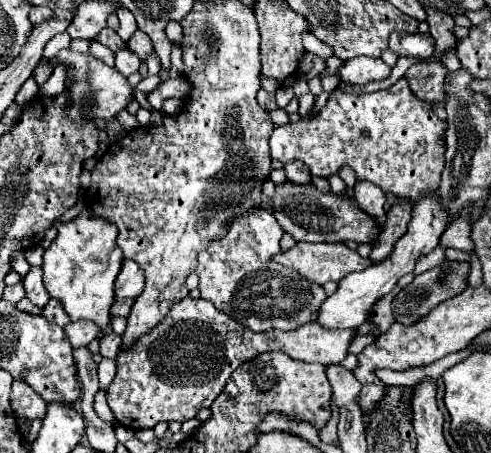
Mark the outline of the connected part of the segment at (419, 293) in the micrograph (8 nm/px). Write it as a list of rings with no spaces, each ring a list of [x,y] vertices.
[[[449,261],[449,265],[451,265],[451,275],[447,275],[443,283],[439,283],[441,267],[435,267],[431,271],[415,275],[413,283],[395,295],[391,309],[399,323],[403,325],[415,323],[431,309],[435,309],[441,301],[461,293],[467,287],[469,263]]]

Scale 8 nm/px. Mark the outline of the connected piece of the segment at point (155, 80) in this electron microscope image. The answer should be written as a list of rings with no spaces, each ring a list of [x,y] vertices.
[[[153,75],[148,76],[147,78],[140,81],[137,86],[133,88],[134,92],[141,91],[145,94],[150,93],[152,90],[154,90],[159,84],[160,84],[160,78],[159,75]]]

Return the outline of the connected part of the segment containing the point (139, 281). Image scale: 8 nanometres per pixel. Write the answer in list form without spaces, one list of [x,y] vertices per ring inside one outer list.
[[[125,259],[123,267],[119,271],[119,277],[115,281],[115,297],[125,299],[125,297],[137,297],[145,287],[145,275],[139,263]]]

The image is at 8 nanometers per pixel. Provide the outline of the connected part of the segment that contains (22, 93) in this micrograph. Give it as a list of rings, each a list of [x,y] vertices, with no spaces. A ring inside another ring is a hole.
[[[33,77],[27,79],[27,81],[22,85],[21,89],[15,97],[15,103],[18,105],[23,105],[26,101],[30,101],[39,92],[39,86]]]

